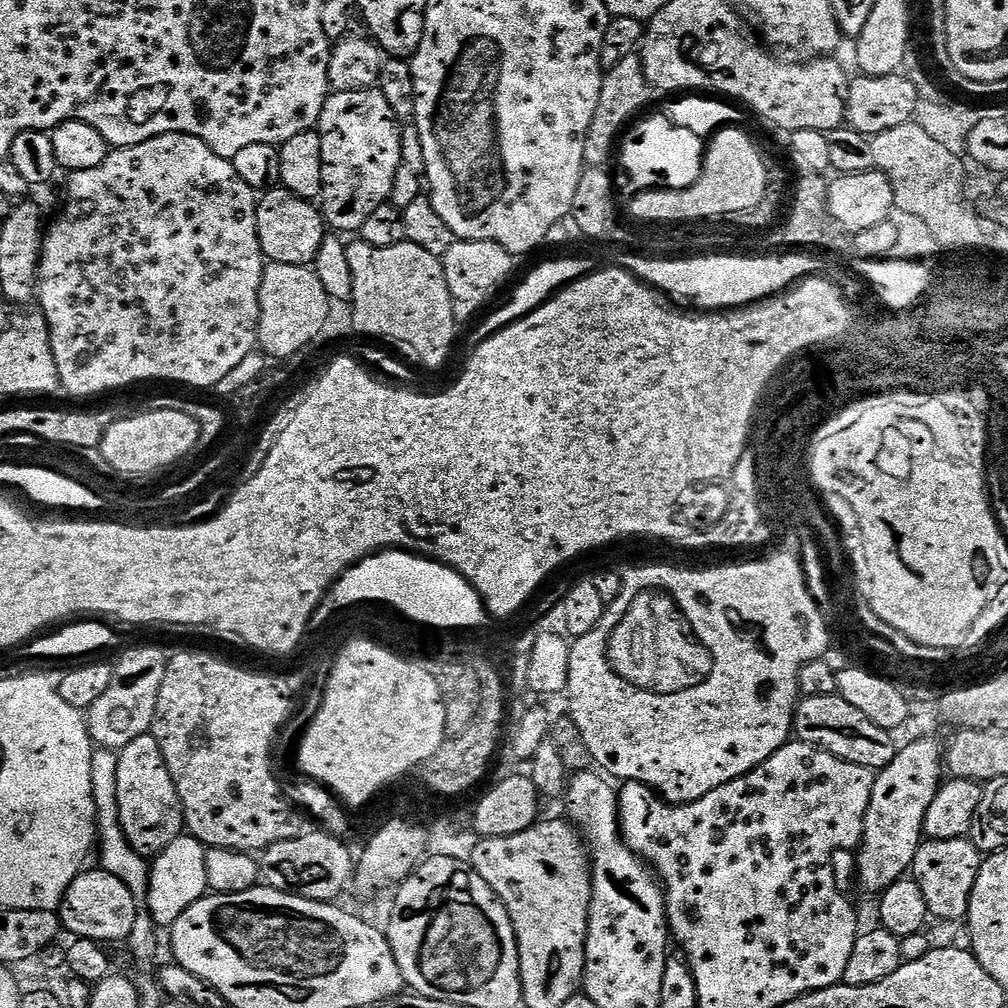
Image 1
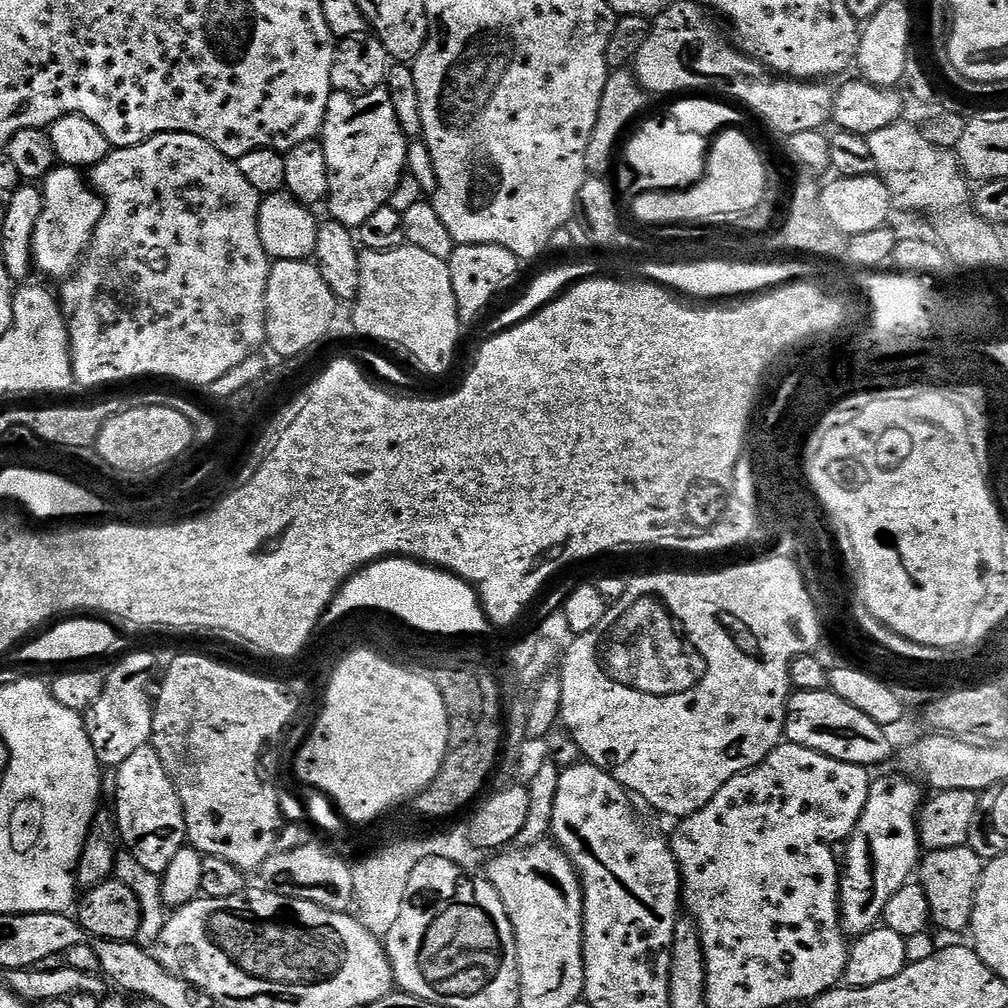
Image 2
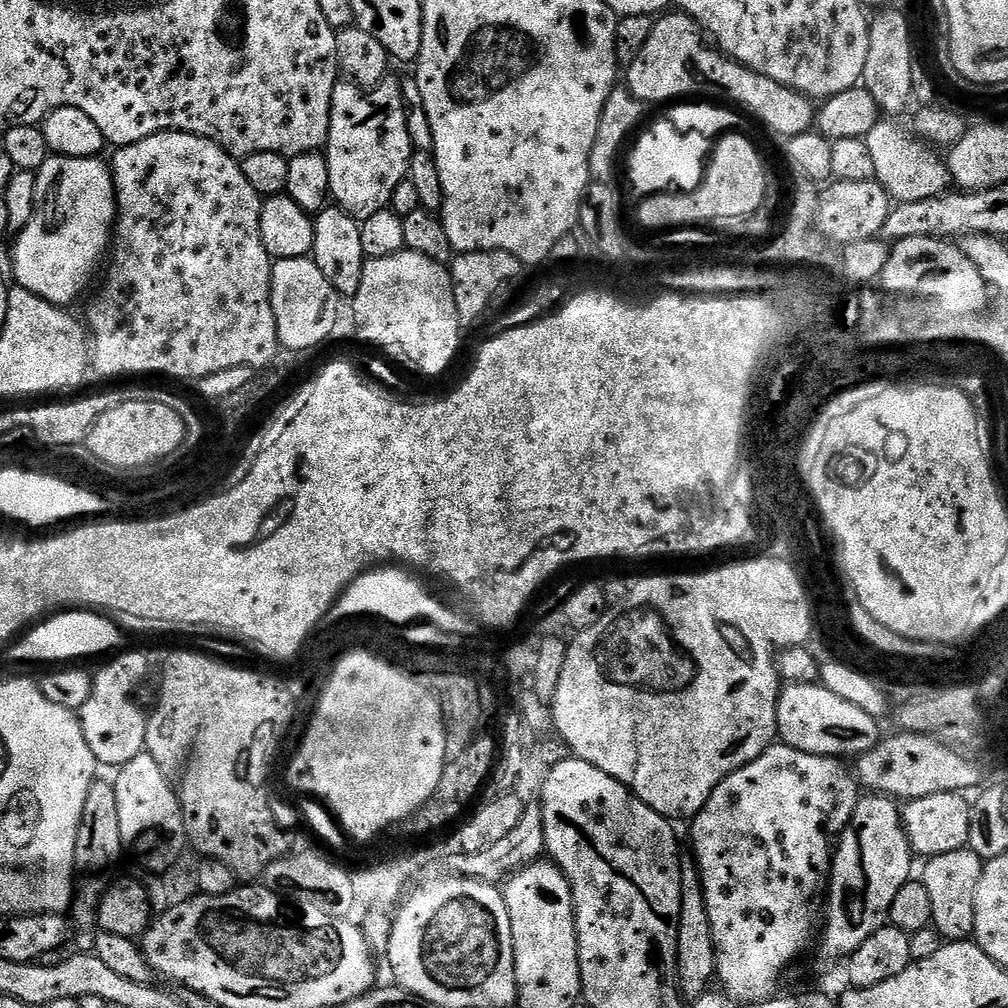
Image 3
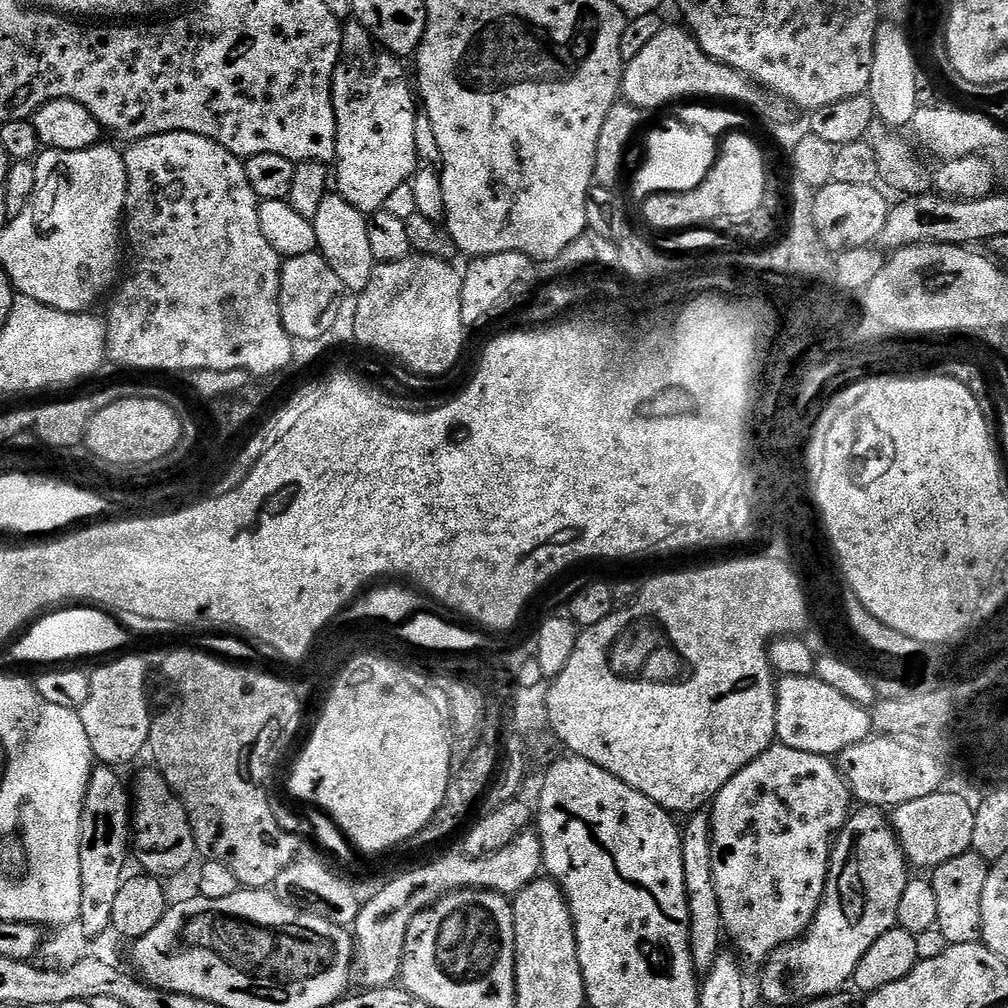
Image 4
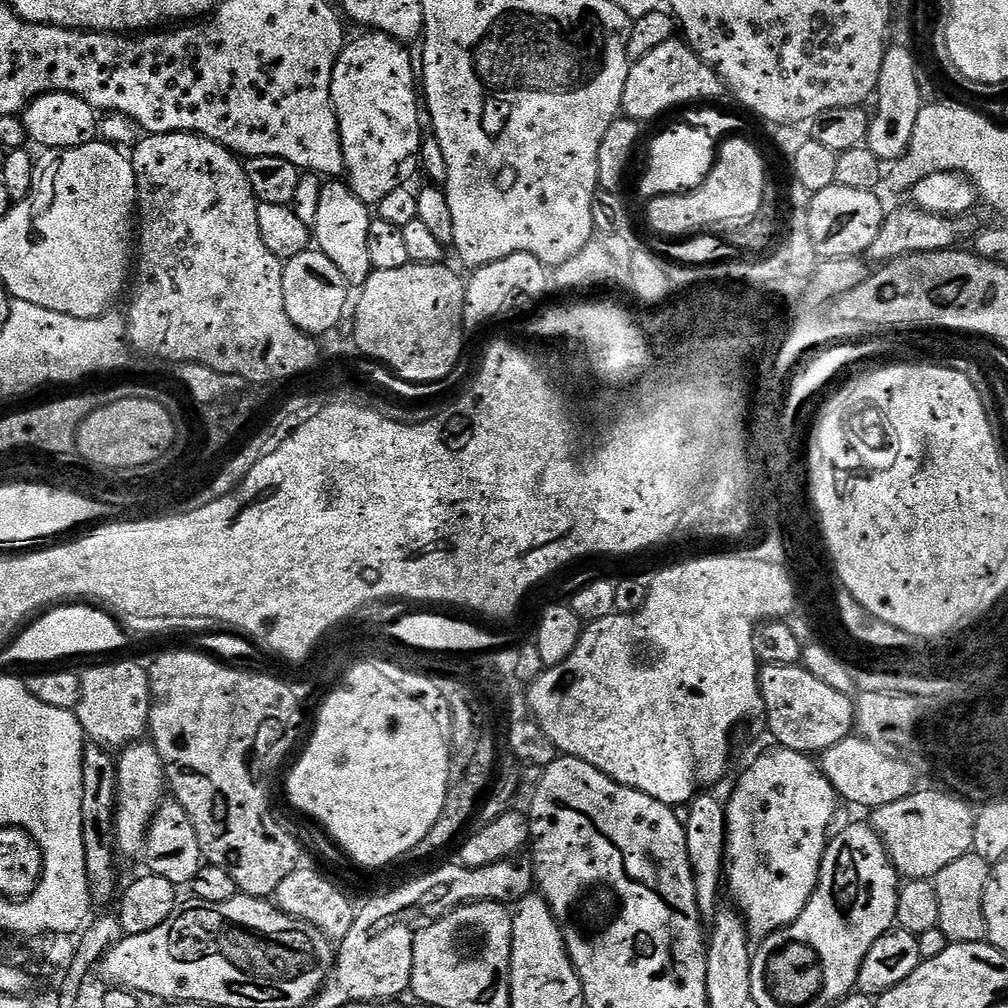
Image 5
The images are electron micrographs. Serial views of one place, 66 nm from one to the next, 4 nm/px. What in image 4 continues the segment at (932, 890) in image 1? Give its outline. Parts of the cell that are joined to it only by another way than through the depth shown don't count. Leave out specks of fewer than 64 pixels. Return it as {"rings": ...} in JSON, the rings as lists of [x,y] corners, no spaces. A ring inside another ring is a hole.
{"rings":[[[971,850],[942,862],[942,866],[931,869],[930,879],[938,902],[936,927],[942,930],[942,938],[951,946],[954,944],[974,944],[980,940],[982,910],[982,889],[986,886],[989,861]]]}

